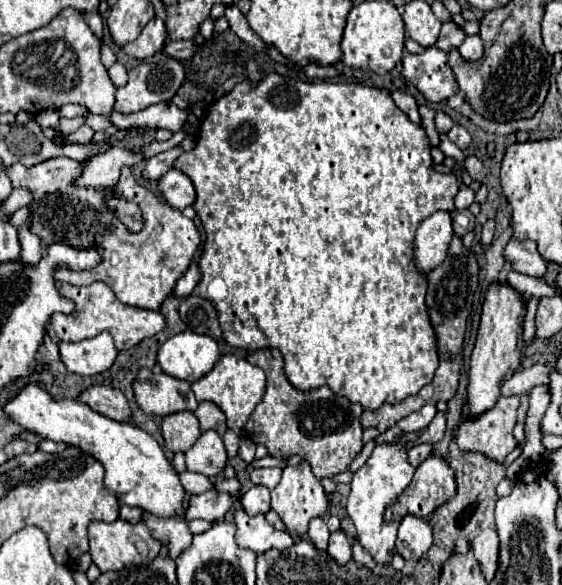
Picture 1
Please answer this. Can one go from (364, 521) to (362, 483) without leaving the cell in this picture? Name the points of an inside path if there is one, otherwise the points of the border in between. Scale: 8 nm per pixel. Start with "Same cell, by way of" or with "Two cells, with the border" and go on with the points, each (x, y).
Same cell, by way of (363, 513)

